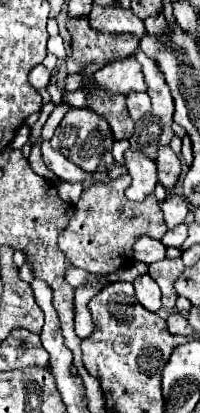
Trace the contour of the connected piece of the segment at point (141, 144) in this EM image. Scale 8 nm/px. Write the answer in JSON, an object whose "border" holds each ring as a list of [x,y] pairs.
{"border":[[[136,49],[134,57],[142,65],[142,73],[148,83],[148,95],[152,97],[152,111],[144,115],[140,121],[136,121],[134,135],[128,141],[130,141],[130,149],[140,149],[144,155],[148,155],[154,161],[160,145],[168,145],[170,139],[174,137],[172,131],[174,101],[164,81],[164,75],[156,67],[156,63],[140,49]]]}

